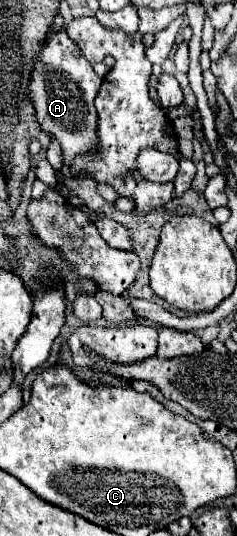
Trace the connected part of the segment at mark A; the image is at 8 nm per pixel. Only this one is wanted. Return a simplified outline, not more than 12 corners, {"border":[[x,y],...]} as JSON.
{"border":[[65,30],[31,76],[41,128],[67,164],[95,150],[101,76]]}

